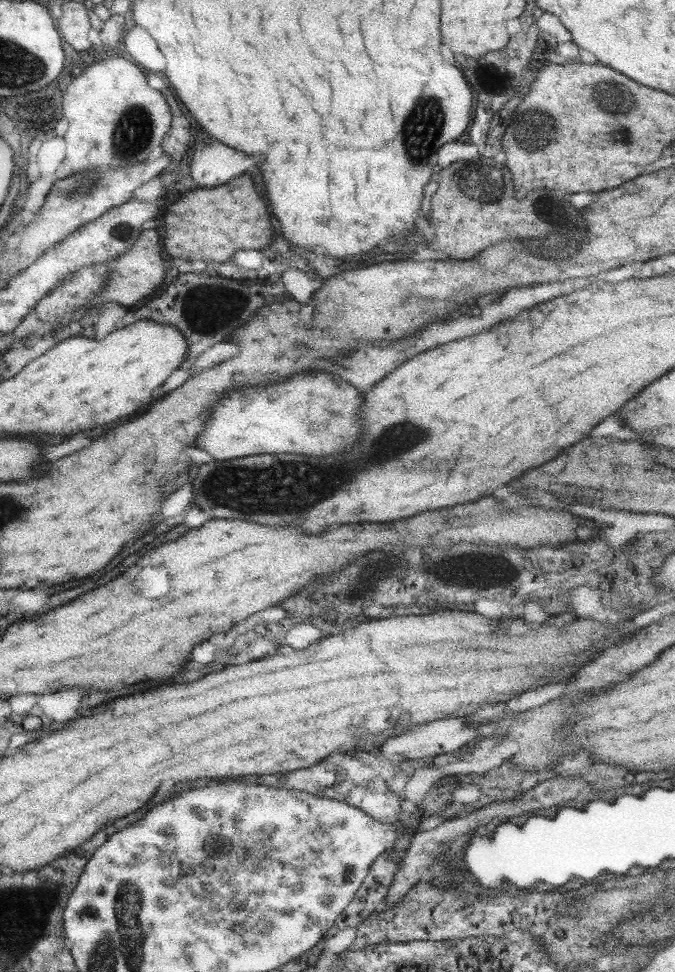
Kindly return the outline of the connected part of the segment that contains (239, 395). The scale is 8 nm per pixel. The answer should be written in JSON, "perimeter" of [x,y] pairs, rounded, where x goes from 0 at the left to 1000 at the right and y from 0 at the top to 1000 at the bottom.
{"perimeter":[[[481,382],[345,400],[314,418],[313,428],[290,451],[292,461],[304,463],[319,473],[376,468],[404,470],[410,465],[449,469],[517,465],[535,451],[535,414],[535,405],[520,395]]]}

